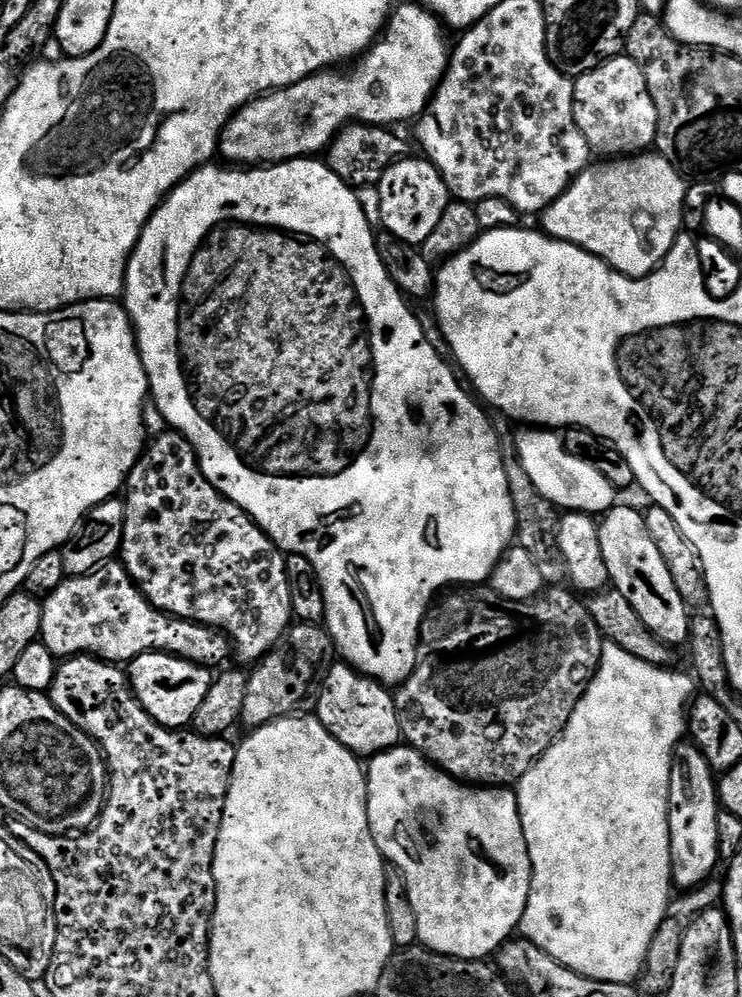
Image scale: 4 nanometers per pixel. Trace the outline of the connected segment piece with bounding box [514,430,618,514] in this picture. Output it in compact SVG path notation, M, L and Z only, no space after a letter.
M524 430L520 437L514 440L516 453L522 462L522 470L530 474L530 482L538 490L541 497L549 505L560 507L560 510L570 512L586 512L589 514L604 514L617 503L618 490L610 482L610 478L599 470L594 470L590 462L582 458L574 458L564 448L563 439L552 430Z

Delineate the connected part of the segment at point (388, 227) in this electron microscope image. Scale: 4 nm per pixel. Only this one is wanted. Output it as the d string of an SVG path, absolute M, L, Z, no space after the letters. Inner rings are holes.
M405 158L394 162L382 174L378 185L380 191L380 220L383 231L402 238L402 242L420 246L437 229L442 214L450 201L450 193L442 174L427 158Z

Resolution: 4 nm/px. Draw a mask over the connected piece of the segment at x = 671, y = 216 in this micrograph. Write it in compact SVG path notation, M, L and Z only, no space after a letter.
M633 154L623 158L608 158L600 163L604 164L589 163L572 185L550 207L544 209L543 231L554 240L570 242L605 260L623 276L648 276L659 268L674 242L682 235L685 177L666 157L659 154Z

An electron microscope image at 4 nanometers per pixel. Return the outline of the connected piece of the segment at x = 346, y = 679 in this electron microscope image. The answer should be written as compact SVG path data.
M333 662L328 667L314 715L322 722L322 726L326 726L326 730L330 730L330 734L334 734L334 738L338 738L338 742L342 742L342 746L346 746L346 750L350 750L358 758L371 758L379 752L388 752L391 748L397 747L402 740L395 695L380 681L357 672L347 662Z

